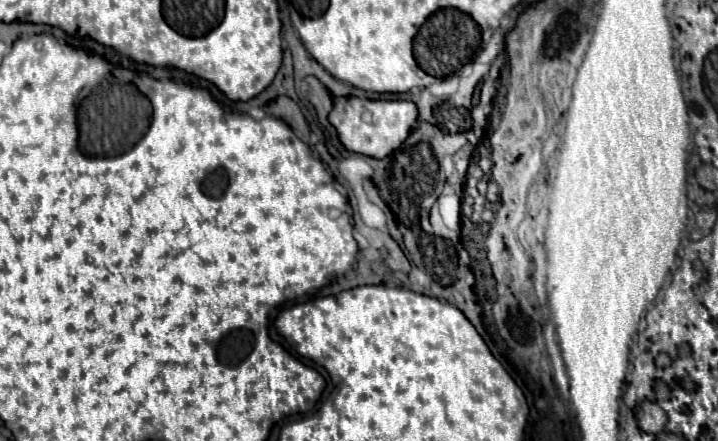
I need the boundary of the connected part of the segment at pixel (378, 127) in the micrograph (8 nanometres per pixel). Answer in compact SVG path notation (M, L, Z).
M359 97L335 99L329 123L337 129L337 137L347 151L383 159L395 151L409 135L417 119L417 107L411 101L371 101Z

